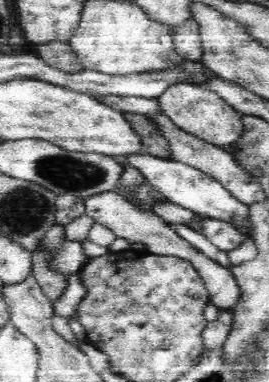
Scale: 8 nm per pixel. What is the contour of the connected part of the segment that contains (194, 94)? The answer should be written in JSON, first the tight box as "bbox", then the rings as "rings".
{"bbox":[159,82,243,146],"rings":[[[177,82],[172,84],[159,96],[159,105],[162,112],[167,115],[181,130],[210,142],[215,146],[233,144],[241,138],[243,123],[241,113],[238,113],[224,98],[207,90],[203,86],[197,86],[193,82]]]}

